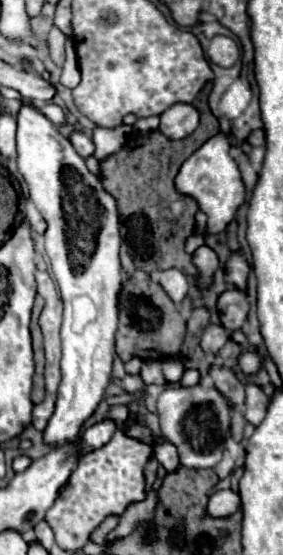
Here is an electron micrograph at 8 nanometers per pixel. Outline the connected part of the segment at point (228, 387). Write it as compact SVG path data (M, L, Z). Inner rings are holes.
M212 367L210 369L210 375L216 383L216 387L234 403L234 405L244 405L245 392L244 385L236 379L234 371L228 369L228 367Z

